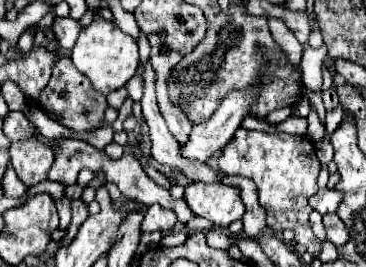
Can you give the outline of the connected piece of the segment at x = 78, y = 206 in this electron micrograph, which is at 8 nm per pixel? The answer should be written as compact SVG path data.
M74 200L74 202L72 202L72 222L70 222L68 230L66 230L66 236L60 240L60 248L62 248L62 246L68 246L68 244L76 238L76 232L78 232L80 224L82 224L86 218L88 218L86 204L84 204L82 200Z

